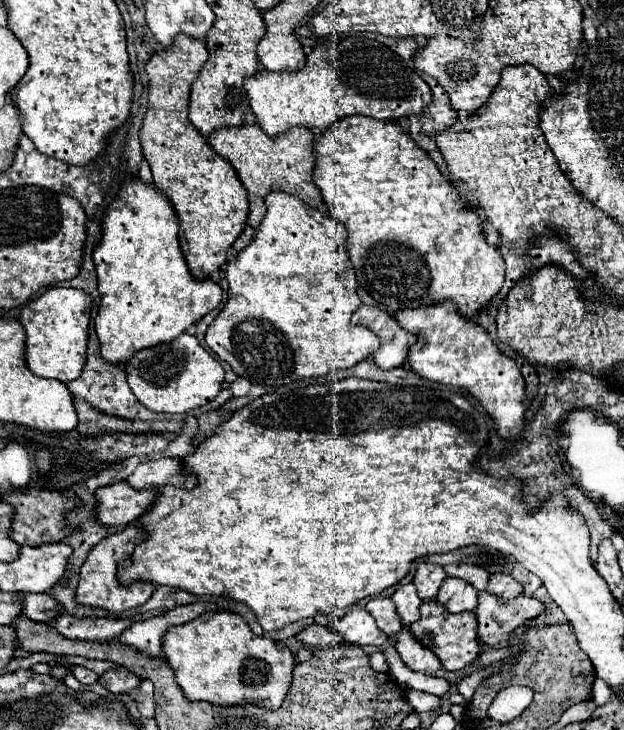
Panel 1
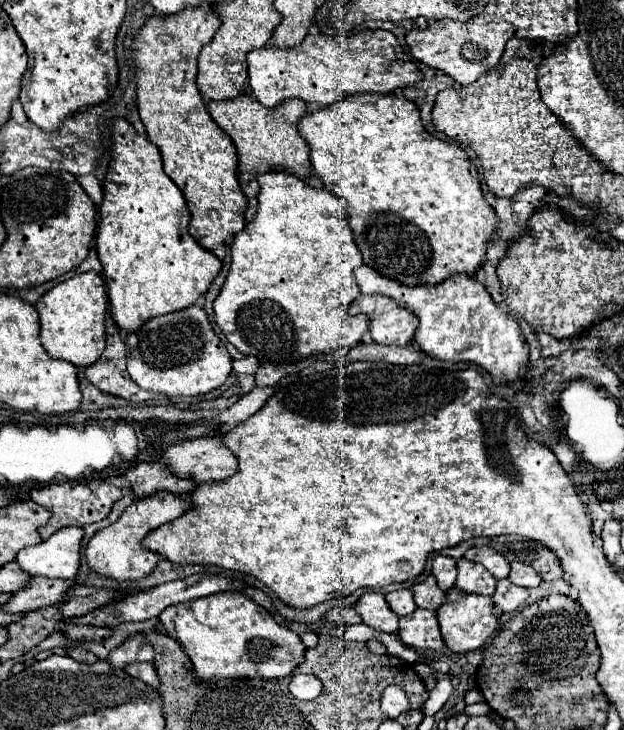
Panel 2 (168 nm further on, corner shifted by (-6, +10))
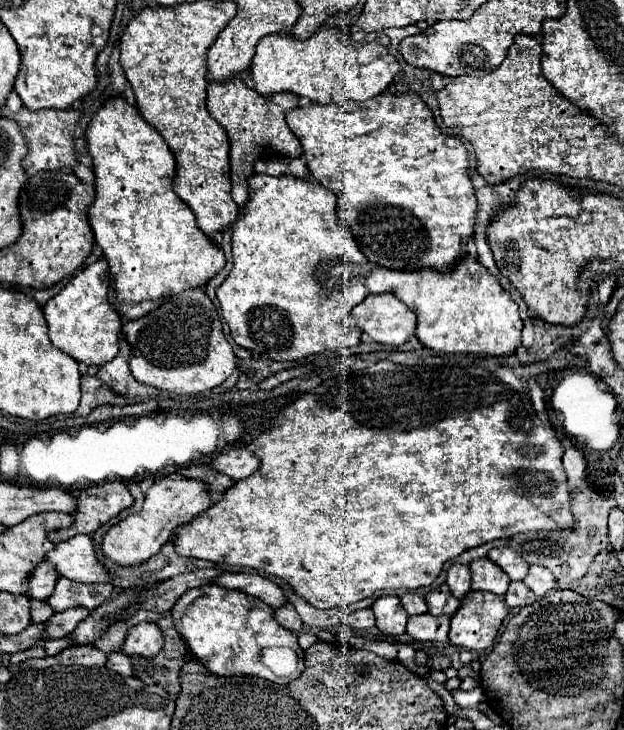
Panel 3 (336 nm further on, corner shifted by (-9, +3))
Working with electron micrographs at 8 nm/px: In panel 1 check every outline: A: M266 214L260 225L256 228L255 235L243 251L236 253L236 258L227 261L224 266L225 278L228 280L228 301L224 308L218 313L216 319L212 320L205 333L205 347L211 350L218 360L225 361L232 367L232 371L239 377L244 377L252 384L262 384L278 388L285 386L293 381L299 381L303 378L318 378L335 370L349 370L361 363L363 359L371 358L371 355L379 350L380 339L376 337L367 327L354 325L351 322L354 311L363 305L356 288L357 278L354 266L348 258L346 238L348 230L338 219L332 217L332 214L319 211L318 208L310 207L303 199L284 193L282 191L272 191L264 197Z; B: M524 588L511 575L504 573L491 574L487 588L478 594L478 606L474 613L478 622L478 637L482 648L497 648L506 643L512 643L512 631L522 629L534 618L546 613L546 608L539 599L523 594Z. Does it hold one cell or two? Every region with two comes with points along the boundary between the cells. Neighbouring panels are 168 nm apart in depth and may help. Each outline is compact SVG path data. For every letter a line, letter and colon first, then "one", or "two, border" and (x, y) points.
A: one
B: two, border (485, 591), (487, 590), (491, 594), (497, 594), (503, 598), (513, 598), (522, 594)

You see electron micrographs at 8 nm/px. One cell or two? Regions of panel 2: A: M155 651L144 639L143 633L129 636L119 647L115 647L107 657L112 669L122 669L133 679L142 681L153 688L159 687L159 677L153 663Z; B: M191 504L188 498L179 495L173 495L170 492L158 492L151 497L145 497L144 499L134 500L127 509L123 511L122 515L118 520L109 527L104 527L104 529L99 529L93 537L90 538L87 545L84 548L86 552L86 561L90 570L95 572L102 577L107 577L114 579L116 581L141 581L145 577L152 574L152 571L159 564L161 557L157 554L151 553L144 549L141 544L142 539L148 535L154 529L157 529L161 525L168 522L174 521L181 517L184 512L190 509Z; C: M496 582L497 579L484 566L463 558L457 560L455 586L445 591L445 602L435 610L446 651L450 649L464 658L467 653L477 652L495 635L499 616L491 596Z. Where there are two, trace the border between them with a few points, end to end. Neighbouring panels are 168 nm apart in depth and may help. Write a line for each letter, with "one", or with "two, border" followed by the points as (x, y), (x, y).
A: two, border (152, 662), (132, 662), (125, 670)
B: one
C: two, border (455, 585), (466, 592), (483, 594), (490, 597)

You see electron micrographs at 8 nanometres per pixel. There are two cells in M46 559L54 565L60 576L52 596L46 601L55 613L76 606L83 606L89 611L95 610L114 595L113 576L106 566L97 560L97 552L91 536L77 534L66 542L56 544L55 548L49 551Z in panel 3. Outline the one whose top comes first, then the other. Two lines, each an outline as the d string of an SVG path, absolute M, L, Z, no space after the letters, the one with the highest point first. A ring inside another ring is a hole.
M77 534L56 544L46 559L54 565L60 577L76 582L112 583L113 576L99 560L91 536Z
M59 577L51 597L46 602L56 612L68 608L83 606L87 610L95 610L114 595L112 583L76 582Z

